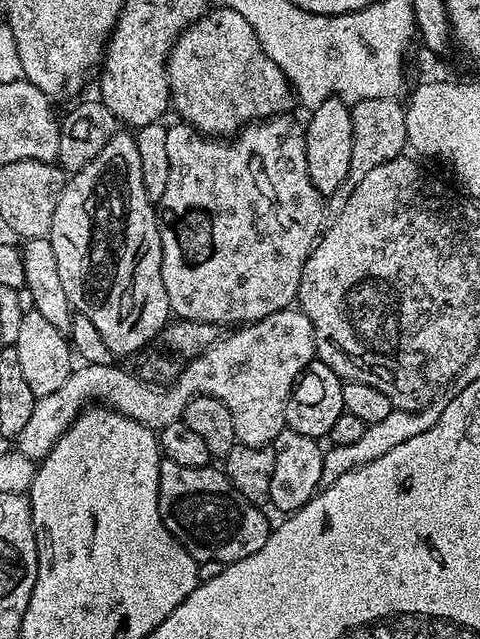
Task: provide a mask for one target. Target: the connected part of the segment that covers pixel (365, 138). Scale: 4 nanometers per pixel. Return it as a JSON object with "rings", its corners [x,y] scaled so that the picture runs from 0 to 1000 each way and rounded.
{"rings":[[[765,152],[765,158],[748,158],[731,167],[731,260],[723,264],[723,279],[715,290],[698,296],[694,305],[683,307],[681,330],[688,338],[706,335],[715,321],[723,321],[723,308],[740,302],[740,290],[781,264],[781,258],[798,258],[798,252],[827,249],[846,235],[852,216],[848,214],[848,189],[844,167],[827,155],[806,152]]]}

